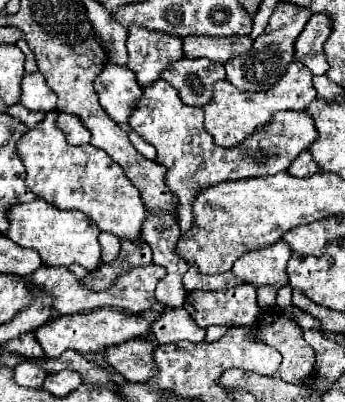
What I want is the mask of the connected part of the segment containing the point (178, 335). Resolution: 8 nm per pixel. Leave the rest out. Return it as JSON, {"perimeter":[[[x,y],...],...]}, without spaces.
{"perimeter":[[[156,304],[156,310],[160,312],[160,318],[152,324],[152,332],[158,340],[158,344],[168,344],[168,342],[178,342],[178,340],[188,340],[188,342],[202,342],[206,336],[206,330],[198,328],[192,320],[190,314],[184,308],[168,308],[162,304]]]}

